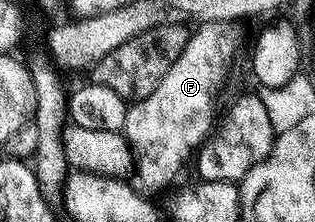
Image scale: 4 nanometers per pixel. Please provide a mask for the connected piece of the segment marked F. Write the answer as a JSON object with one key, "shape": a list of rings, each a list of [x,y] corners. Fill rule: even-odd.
{"shape":[[[200,23],[192,31],[185,50],[181,50],[181,58],[159,80],[157,90],[127,109],[123,132],[141,156],[143,151],[144,160],[142,156],[138,161],[137,172],[139,168],[139,180],[147,188],[165,187],[182,170],[191,148],[197,147],[210,132],[212,135],[215,95],[222,90],[239,48],[237,37],[219,36],[219,30],[218,23]]]}

